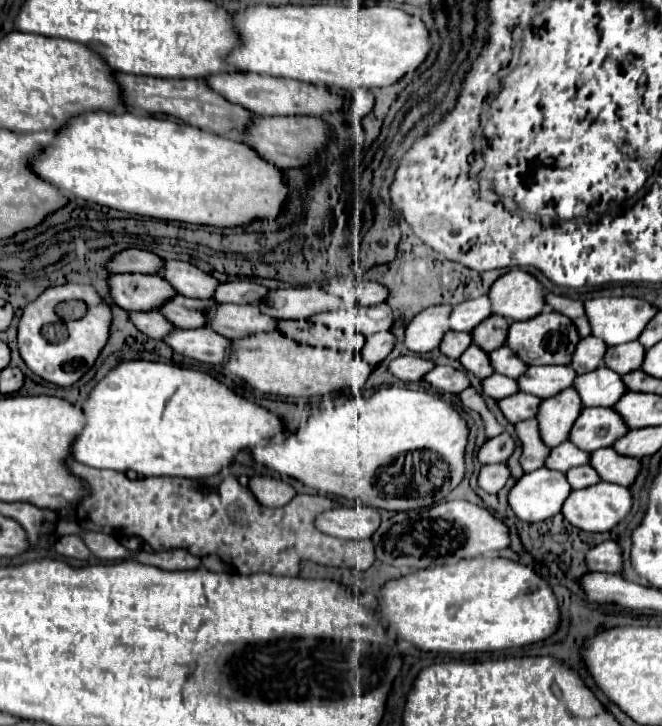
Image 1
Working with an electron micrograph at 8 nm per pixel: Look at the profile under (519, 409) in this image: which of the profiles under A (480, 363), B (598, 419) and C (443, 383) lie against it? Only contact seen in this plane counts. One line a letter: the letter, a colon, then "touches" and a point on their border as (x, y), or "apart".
A: apart
B: apart
C: apart

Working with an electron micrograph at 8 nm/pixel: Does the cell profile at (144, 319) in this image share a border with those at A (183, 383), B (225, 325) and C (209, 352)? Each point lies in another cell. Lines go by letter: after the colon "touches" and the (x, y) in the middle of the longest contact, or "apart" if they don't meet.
A: apart
B: apart
C: touches (167, 335)

